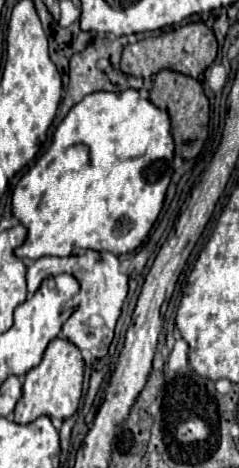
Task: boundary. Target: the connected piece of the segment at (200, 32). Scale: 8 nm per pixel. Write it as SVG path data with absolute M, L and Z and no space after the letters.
M189 23L173 31L161 33L157 37L149 37L135 45L129 45L123 57L123 71L135 77L141 75L143 79L149 79L157 75L161 69L169 69L197 79L215 61L215 57L217 57L217 41L213 31L205 23Z

